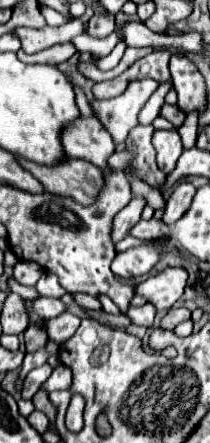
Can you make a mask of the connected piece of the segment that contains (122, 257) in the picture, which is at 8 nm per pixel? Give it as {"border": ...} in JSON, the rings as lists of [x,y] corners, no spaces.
{"border":[[[138,246],[126,252],[118,252],[112,260],[112,272],[120,278],[138,278],[150,272],[150,268],[160,260],[162,250],[152,246]]]}

